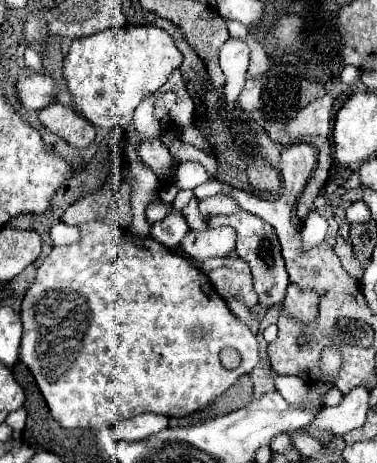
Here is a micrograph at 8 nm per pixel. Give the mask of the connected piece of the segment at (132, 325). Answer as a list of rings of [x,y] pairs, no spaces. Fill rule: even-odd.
[[[90,221],[84,225],[78,225],[80,229],[80,239],[72,245],[62,245],[62,247],[54,247],[50,251],[50,255],[44,259],[44,263],[38,267],[34,281],[30,283],[30,287],[26,289],[26,295],[22,299],[22,325],[24,325],[24,335],[22,335],[22,345],[20,345],[20,361],[32,371],[40,393],[44,395],[44,401],[50,409],[52,419],[64,427],[64,429],[100,429],[100,427],[114,427],[116,421],[124,421],[130,419],[132,415],[138,413],[160,413],[166,417],[186,417],[192,415],[204,407],[208,407],[218,395],[222,395],[232,383],[236,383],[236,379],[244,373],[250,373],[256,363],[258,363],[258,341],[256,335],[242,325],[240,321],[236,321],[236,317],[230,313],[230,309],[226,307],[226,301],[214,291],[212,285],[208,285],[208,277],[204,275],[202,281],[202,271],[198,267],[192,267],[192,263],[178,255],[172,253],[168,247],[164,247],[162,243],[158,243],[156,239],[148,237],[140,237],[140,235],[132,235],[130,229],[120,229],[118,225],[110,223],[110,221]],[[194,327],[204,327],[206,335],[196,335]],[[232,347],[240,353],[242,363],[236,369],[224,369],[220,363],[220,351]]]

